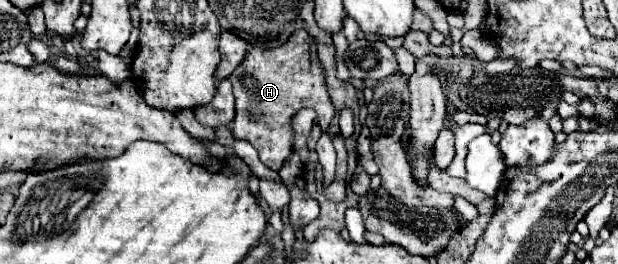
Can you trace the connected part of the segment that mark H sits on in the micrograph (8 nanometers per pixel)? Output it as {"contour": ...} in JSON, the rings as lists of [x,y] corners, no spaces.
{"contour":[[[305,28],[295,30],[289,40],[277,48],[253,46],[229,80],[233,84],[237,108],[235,120],[231,122],[233,136],[251,142],[259,152],[261,162],[271,170],[279,170],[291,154],[291,116],[297,110],[313,108],[325,130],[335,118],[335,106],[325,86],[323,68],[317,60],[317,44]]]}

